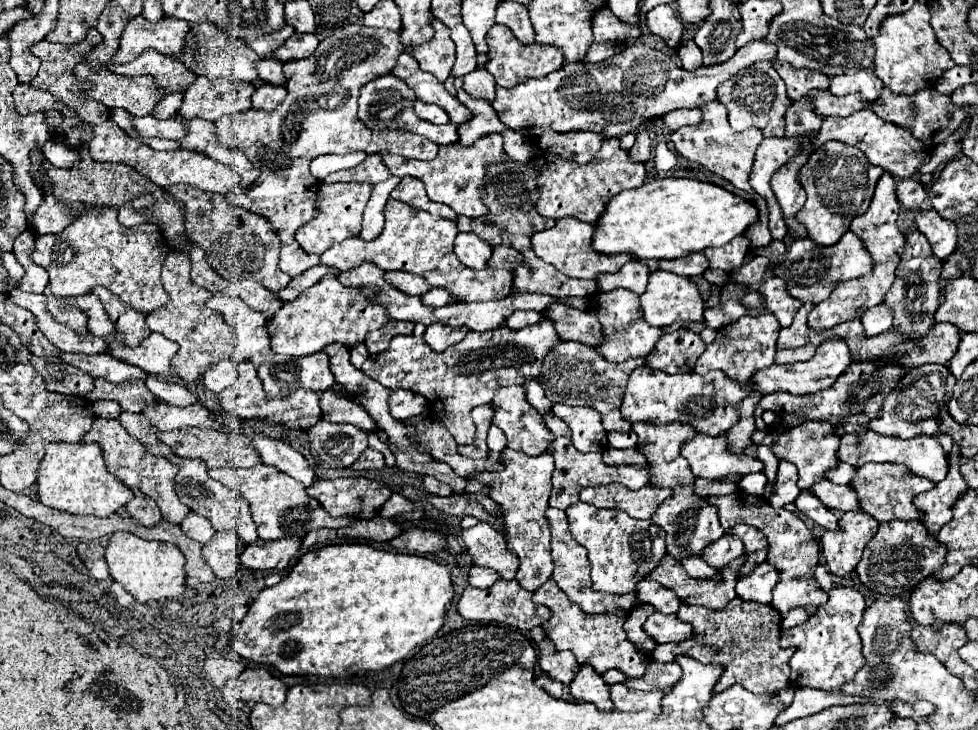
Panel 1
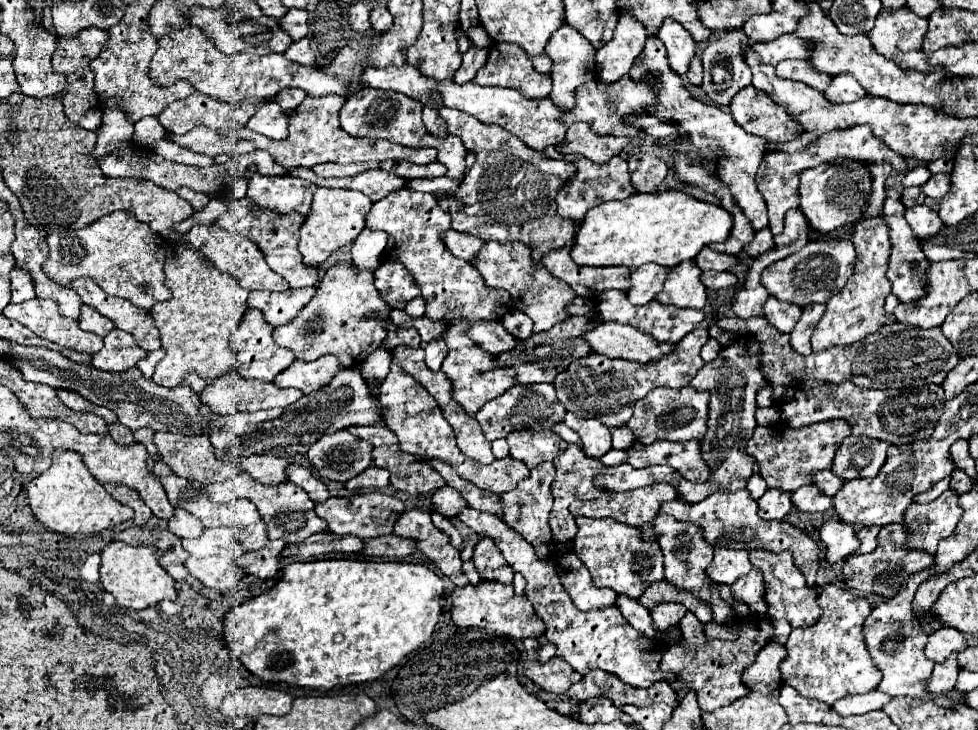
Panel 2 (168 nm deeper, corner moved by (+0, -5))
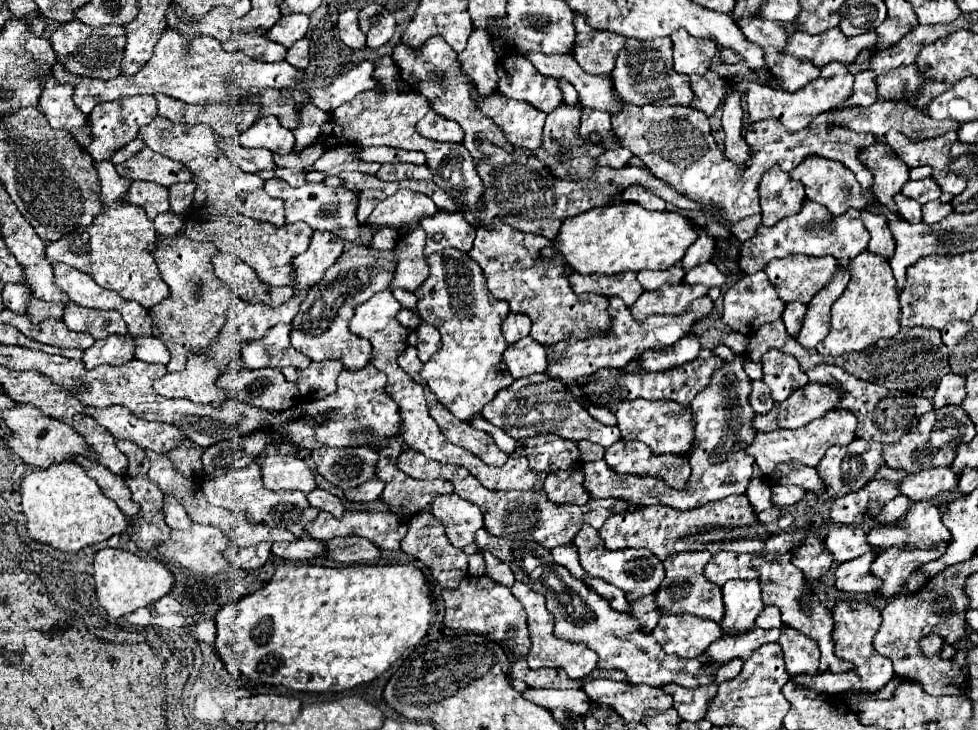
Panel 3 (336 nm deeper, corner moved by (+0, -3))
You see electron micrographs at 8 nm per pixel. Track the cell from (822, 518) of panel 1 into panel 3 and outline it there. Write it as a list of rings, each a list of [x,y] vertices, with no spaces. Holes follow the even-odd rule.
[[[832,526],[824,544],[838,564],[858,558],[864,552],[872,550],[872,546],[866,542],[864,530],[852,526]]]

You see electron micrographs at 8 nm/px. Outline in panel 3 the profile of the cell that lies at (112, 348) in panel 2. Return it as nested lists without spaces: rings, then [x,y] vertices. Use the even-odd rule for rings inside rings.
[[[130,334],[124,336],[108,336],[102,340],[96,340],[90,348],[84,350],[84,364],[86,368],[96,368],[100,364],[118,366],[126,364],[134,358],[134,338]]]

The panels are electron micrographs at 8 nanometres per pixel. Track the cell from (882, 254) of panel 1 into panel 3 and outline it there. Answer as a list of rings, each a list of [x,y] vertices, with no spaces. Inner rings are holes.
[[[864,250],[860,256],[848,262],[850,282],[844,294],[832,304],[832,320],[828,336],[816,346],[822,356],[840,356],[848,352],[860,352],[880,338],[896,336],[900,328],[900,304],[894,290],[894,276],[888,260]]]

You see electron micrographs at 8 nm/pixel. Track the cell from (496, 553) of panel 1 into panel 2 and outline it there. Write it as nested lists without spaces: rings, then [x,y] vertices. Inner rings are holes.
[[[482,538],[476,544],[472,562],[484,580],[512,584],[514,570],[504,562],[504,556],[500,554],[500,550],[496,550],[496,544],[490,538]]]

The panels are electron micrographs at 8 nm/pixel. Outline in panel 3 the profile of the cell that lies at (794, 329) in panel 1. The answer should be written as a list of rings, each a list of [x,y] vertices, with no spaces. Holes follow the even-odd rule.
[[[848,260],[840,262],[840,270],[832,278],[830,284],[826,284],[824,290],[820,290],[808,304],[802,328],[798,332],[798,344],[802,348],[814,348],[820,340],[826,338],[830,330],[830,306],[840,298],[848,284]]]

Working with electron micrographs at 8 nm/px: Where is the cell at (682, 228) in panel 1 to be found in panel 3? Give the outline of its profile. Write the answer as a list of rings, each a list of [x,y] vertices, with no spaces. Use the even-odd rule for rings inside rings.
[[[616,202],[564,220],[558,240],[552,248],[544,250],[544,256],[550,258],[556,250],[562,252],[566,264],[580,274],[666,270],[684,258],[696,236],[696,226],[680,212],[654,212],[636,202]]]

